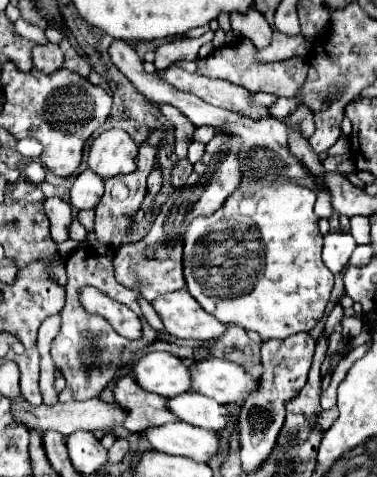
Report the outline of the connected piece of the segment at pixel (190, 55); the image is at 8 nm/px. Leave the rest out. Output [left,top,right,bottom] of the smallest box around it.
[154,33,212,63]

